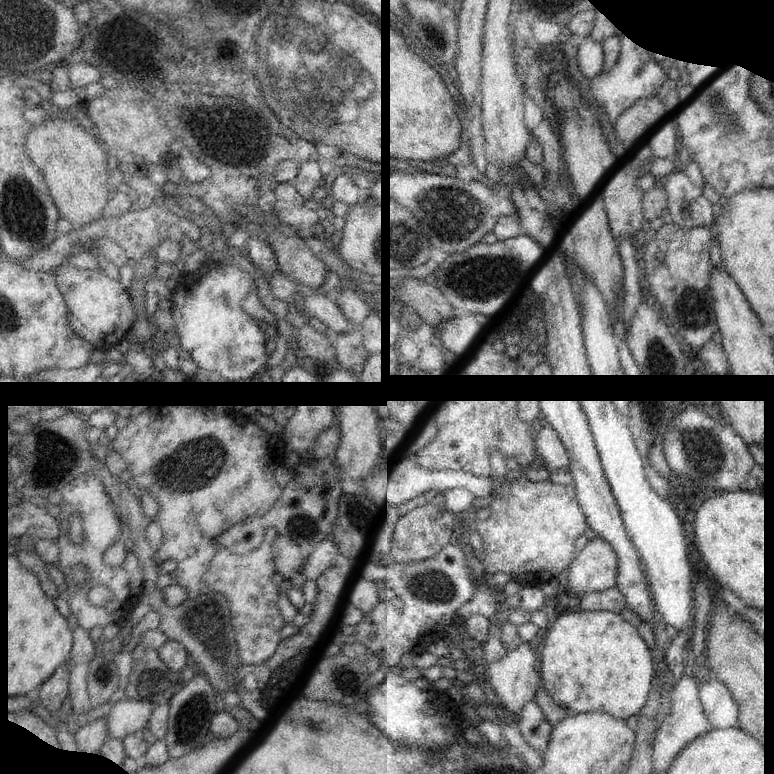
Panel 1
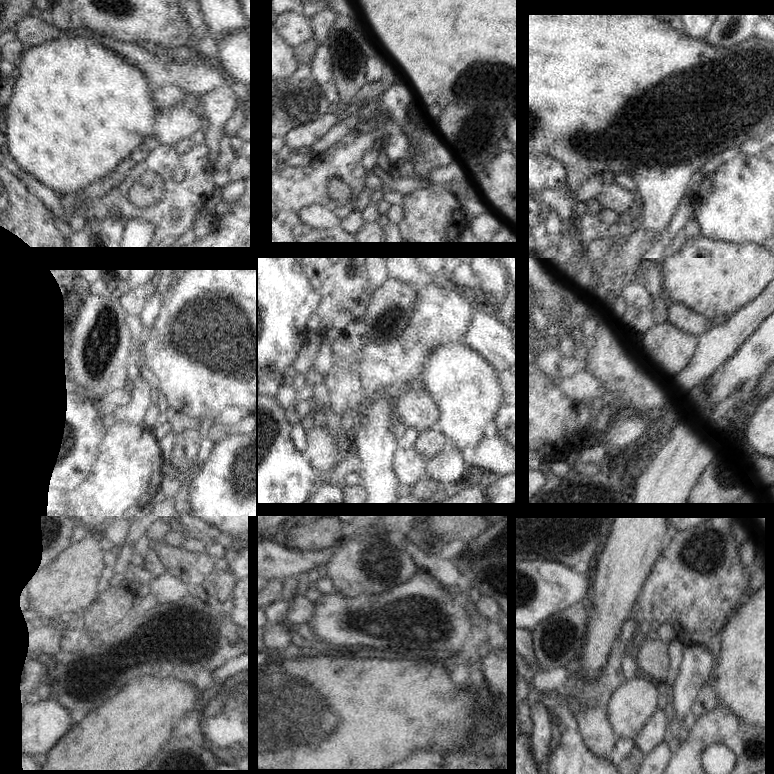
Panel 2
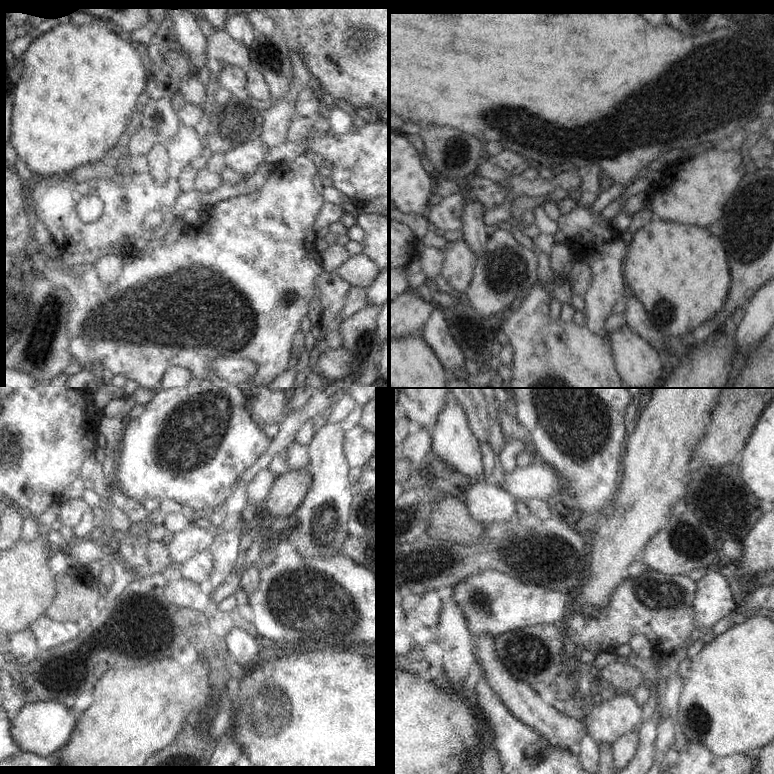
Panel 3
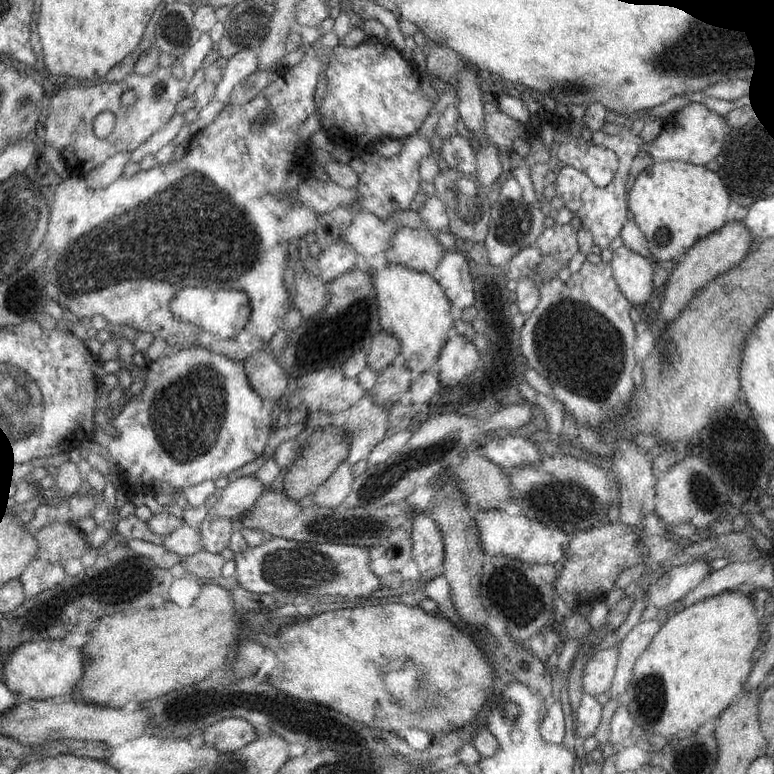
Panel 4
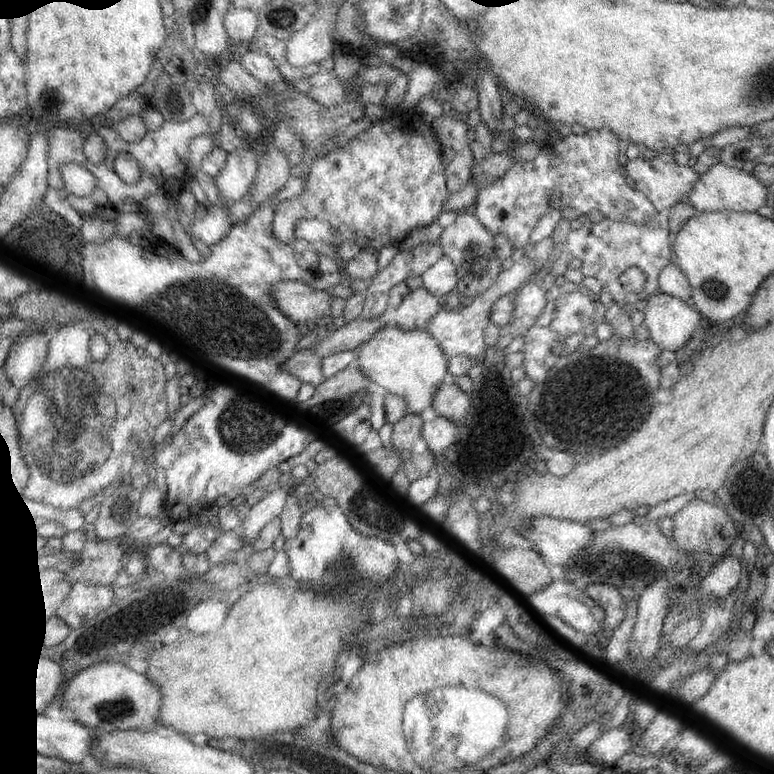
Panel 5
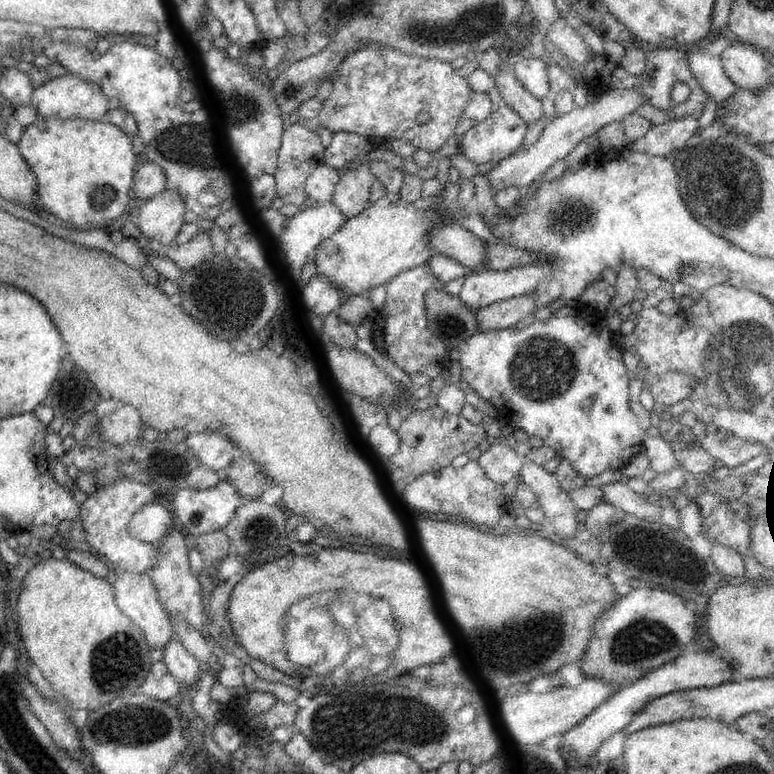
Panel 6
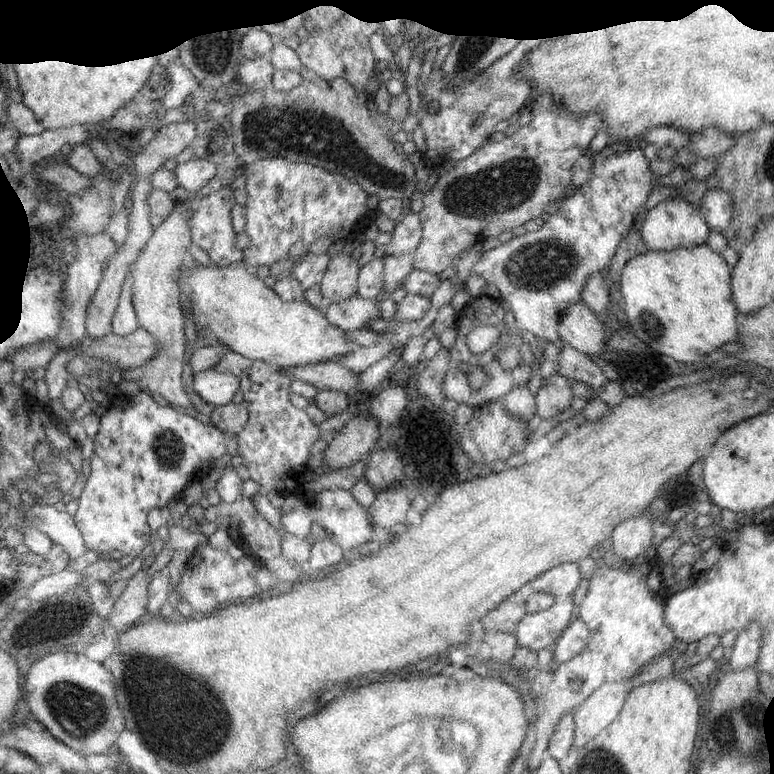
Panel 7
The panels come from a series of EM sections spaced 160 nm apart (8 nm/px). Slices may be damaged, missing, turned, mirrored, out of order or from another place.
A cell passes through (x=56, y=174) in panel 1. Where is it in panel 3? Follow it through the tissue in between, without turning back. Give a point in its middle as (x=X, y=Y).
(x=21, y=587)

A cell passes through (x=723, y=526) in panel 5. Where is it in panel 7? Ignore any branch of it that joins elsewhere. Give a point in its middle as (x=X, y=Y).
(x=631, y=539)

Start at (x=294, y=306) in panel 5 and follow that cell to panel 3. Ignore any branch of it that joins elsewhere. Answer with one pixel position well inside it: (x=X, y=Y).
(x=360, y=270)

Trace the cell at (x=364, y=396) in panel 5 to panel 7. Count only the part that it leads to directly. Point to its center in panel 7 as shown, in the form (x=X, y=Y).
(x=231, y=418)

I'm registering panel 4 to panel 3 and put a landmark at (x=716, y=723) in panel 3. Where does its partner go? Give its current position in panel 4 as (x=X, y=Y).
(x=675, y=693)

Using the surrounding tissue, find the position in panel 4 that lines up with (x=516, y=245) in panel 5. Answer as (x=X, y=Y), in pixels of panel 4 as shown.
(x=498, y=193)

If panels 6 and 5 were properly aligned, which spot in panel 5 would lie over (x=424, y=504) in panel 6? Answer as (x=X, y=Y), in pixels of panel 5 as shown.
(x=353, y=544)

